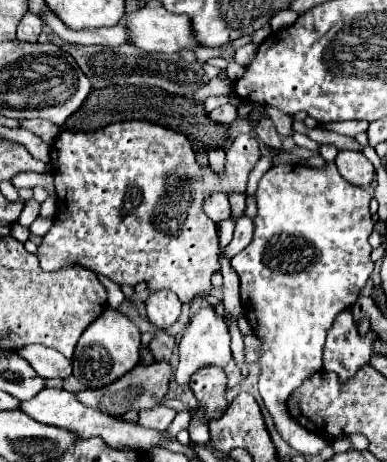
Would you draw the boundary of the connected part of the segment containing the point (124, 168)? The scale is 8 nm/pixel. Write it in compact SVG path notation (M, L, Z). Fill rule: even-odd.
M120 121L120 123L110 123L104 129L92 131L92 133L72 133L72 131L64 131L58 135L58 139L52 145L52 169L54 169L54 185L56 185L56 197L58 197L58 213L54 217L54 225L50 227L50 231L42 237L42 245L38 247L38 259L40 259L40 267L44 271L58 271L64 265L80 265L84 269L90 269L94 273L100 273L104 277L108 277L110 281L118 283L118 285L138 285L138 283L148 283L148 291L162 291L162 289L170 289L178 295L178 299L182 303L190 303L194 297L206 293L210 289L210 277L214 271L220 269L220 261L218 261L218 253L220 253L220 245L218 245L218 231L212 219L206 217L206 213L202 211L202 199L206 199L206 195L210 195L210 191L222 191L222 193L232 193L232 191L246 191L246 181L248 181L248 173L252 171L252 167L256 165L256 161L260 159L260 147L258 141L252 135L240 135L236 137L236 141L232 143L232 147L226 153L226 169L220 175L214 175L212 169L202 169L198 167L196 159L194 159L194 149L190 145L190 141L186 139L186 135L172 131L168 127L156 125L156 123L148 123L148 121Z

